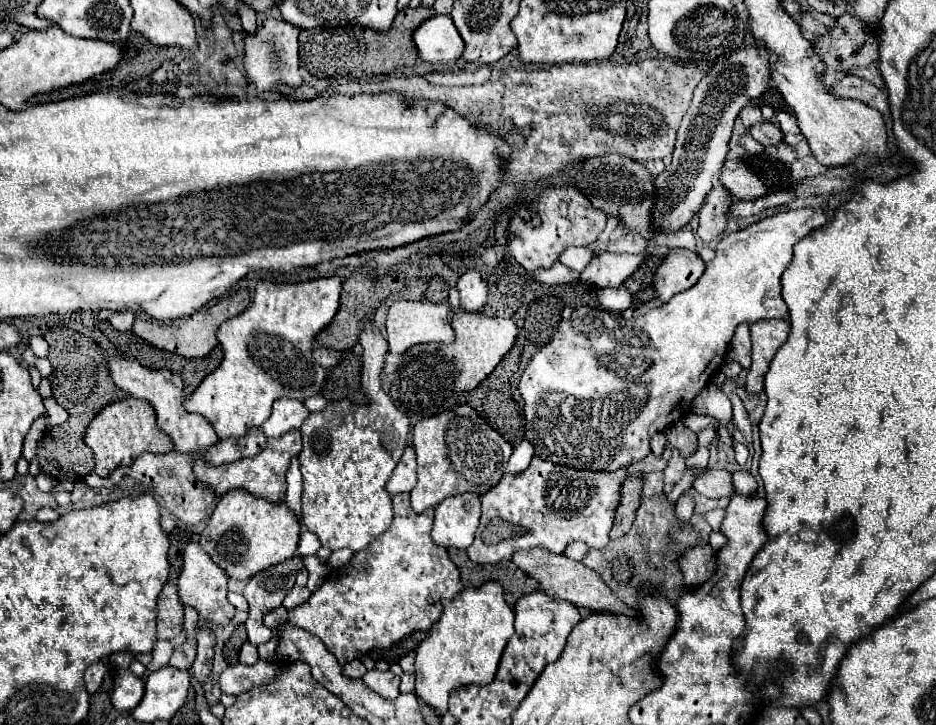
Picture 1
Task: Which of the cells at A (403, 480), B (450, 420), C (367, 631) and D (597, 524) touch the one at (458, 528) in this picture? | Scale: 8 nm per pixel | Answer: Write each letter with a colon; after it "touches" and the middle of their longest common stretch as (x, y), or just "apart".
A: apart
B: touches (458, 493)
C: touches (432, 536)
D: touches (478, 522)

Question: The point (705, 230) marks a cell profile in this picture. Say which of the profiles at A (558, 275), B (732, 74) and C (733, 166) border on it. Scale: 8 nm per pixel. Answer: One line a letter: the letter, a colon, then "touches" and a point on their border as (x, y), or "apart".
A: apart
B: touches (707, 194)
C: touches (726, 190)

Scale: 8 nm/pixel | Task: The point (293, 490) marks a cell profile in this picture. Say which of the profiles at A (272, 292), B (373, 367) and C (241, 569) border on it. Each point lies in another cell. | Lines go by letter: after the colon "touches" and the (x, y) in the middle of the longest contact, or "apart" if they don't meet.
A: apart
B: touches (301, 484)
C: touches (290, 507)

